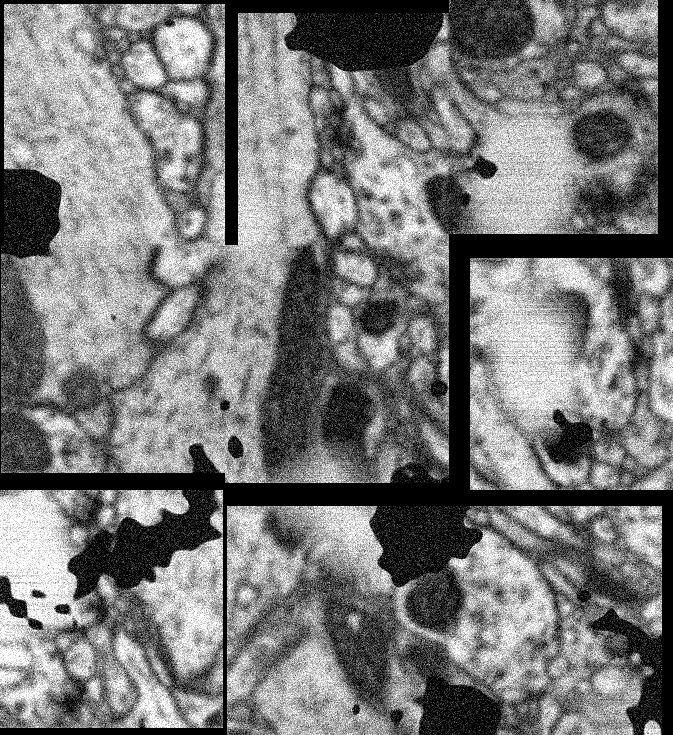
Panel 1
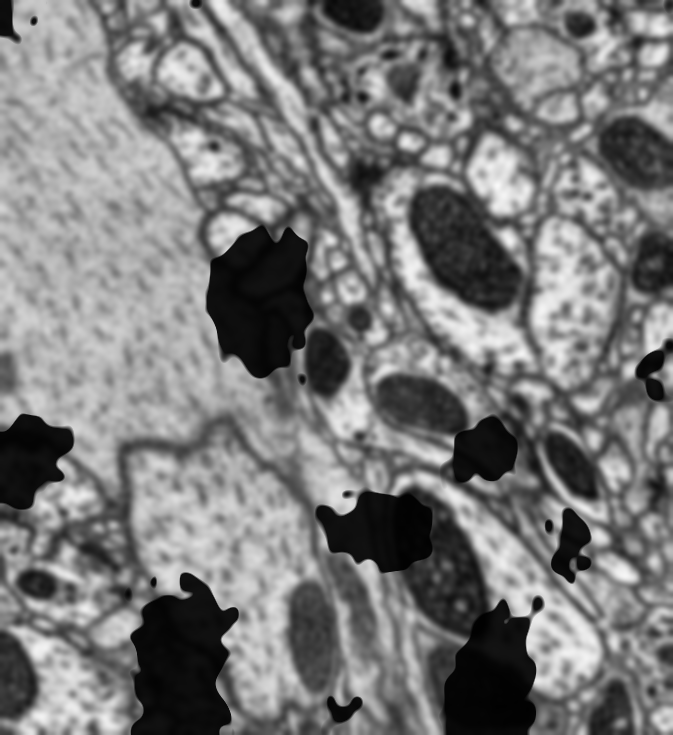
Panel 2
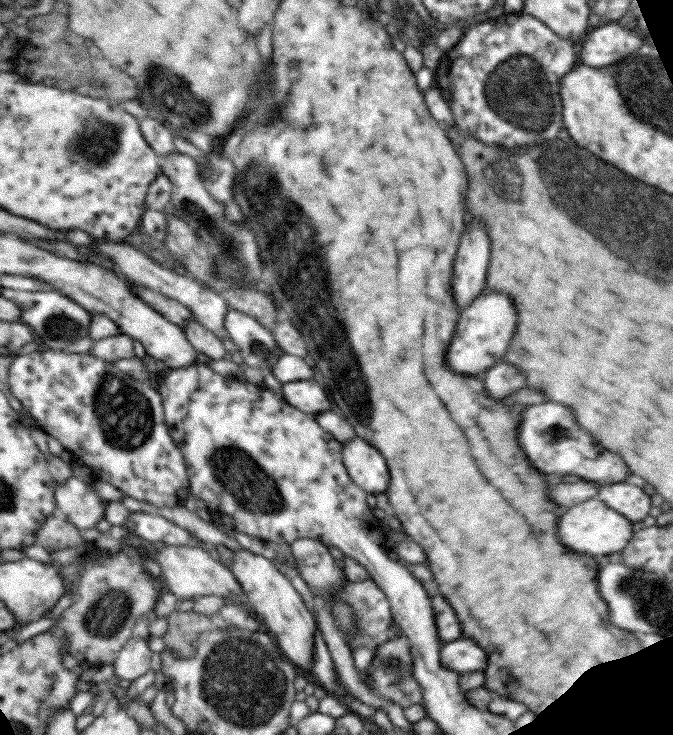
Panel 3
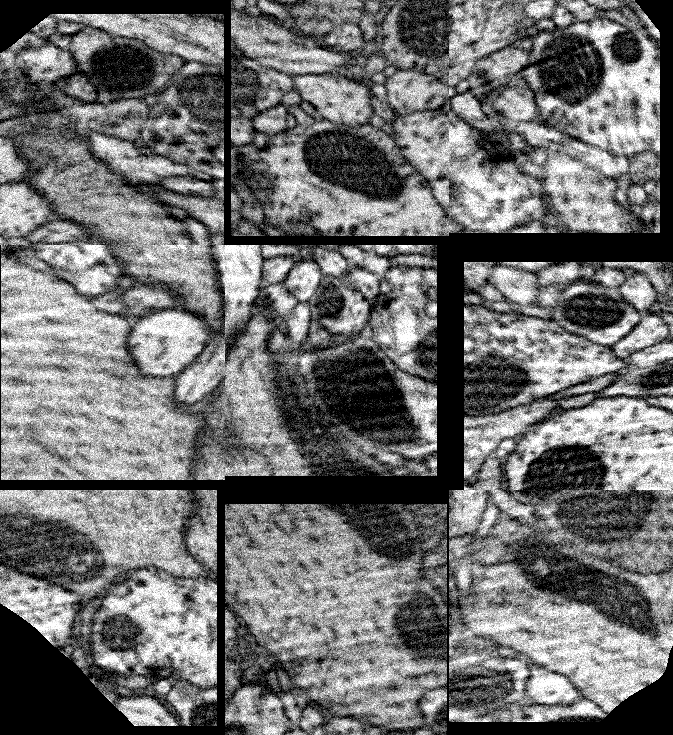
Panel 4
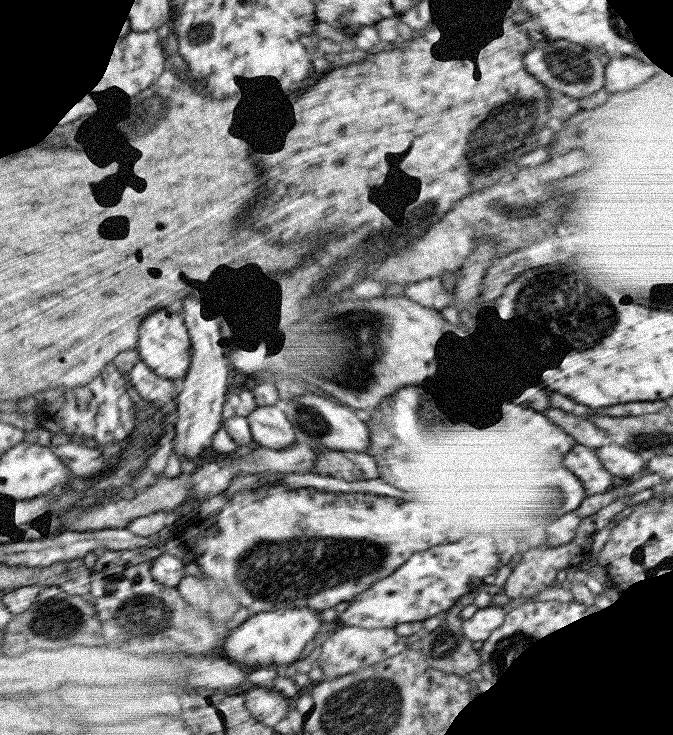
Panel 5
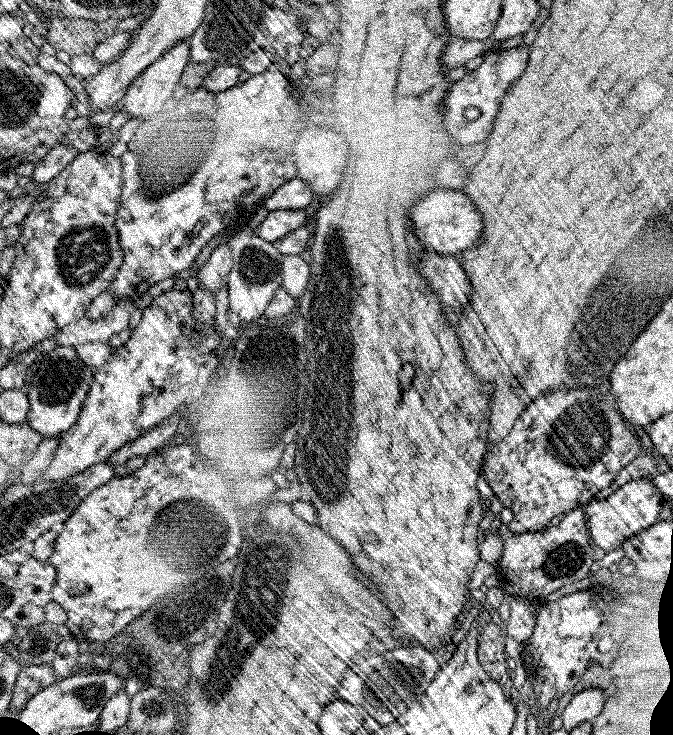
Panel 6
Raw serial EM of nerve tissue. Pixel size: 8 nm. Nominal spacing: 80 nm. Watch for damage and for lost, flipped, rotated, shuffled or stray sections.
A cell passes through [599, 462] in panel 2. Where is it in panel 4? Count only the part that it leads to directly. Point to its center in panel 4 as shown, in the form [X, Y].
[638, 292]

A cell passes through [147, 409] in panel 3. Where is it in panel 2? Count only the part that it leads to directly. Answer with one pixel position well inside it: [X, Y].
[577, 303]

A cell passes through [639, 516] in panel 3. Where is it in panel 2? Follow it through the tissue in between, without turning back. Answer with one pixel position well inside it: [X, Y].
[134, 61]

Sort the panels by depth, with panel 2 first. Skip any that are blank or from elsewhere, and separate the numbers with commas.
2, 5, 4, 6, 1, 3

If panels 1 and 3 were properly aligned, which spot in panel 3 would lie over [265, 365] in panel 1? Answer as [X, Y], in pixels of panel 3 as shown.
[347, 284]

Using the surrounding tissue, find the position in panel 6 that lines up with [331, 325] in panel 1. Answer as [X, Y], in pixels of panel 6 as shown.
[301, 281]

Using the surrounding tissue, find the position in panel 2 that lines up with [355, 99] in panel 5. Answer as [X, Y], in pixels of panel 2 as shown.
[175, 532]

